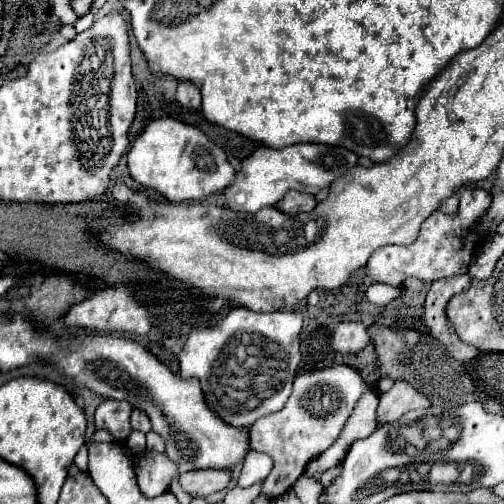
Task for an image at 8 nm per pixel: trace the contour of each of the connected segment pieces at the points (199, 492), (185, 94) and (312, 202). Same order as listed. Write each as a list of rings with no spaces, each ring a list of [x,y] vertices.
[[[216,469],[188,471],[180,475],[180,487],[192,497],[206,497],[216,491],[222,491],[226,489],[228,481],[230,481],[230,471],[216,471]]]
[[[180,81],[176,91],[176,101],[186,109],[200,109],[200,103],[202,103],[200,87],[192,81]]]
[[[288,191],[284,195],[284,199],[276,205],[280,211],[284,211],[286,215],[298,215],[298,213],[310,213],[316,207],[316,197],[308,195],[308,193],[298,193],[298,191]]]

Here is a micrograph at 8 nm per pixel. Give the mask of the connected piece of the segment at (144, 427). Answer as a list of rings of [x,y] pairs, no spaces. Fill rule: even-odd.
[[[134,409],[132,411],[132,417],[130,417],[130,425],[132,425],[132,429],[138,429],[138,431],[150,431],[150,419],[146,417],[146,413],[144,411],[140,411],[140,409]]]

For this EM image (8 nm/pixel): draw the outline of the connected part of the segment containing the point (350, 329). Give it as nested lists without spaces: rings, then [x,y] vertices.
[[[344,321],[338,323],[332,333],[332,347],[338,353],[356,353],[370,343],[368,331],[360,321]]]

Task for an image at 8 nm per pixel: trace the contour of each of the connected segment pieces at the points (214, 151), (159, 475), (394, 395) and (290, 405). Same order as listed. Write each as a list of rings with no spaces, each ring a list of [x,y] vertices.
[[[174,117],[152,121],[136,137],[126,159],[130,177],[138,185],[162,195],[168,203],[200,201],[212,193],[220,193],[234,181],[236,175],[226,159],[226,153],[218,145],[206,139],[206,135],[194,125],[182,123]]]
[[[144,451],[136,457],[136,481],[144,497],[158,497],[160,493],[168,491],[174,475],[176,463],[170,461],[164,453]]]
[[[396,381],[388,393],[380,395],[376,419],[380,419],[380,423],[392,423],[412,409],[426,409],[426,407],[430,407],[430,399],[426,395],[418,393],[410,383]]]
[[[330,365],[296,375],[284,409],[260,417],[250,427],[250,447],[270,455],[274,461],[272,473],[262,481],[260,495],[272,499],[289,490],[305,472],[306,465],[316,455],[322,455],[328,447],[332,447],[332,443],[340,437],[358,399],[368,389],[372,389],[372,385],[356,367],[350,365]]]

